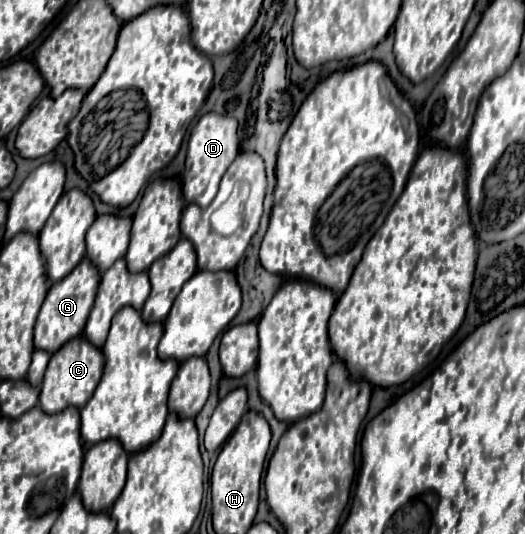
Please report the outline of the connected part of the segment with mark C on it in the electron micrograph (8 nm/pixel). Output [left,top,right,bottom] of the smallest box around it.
[40,334,104,414]

